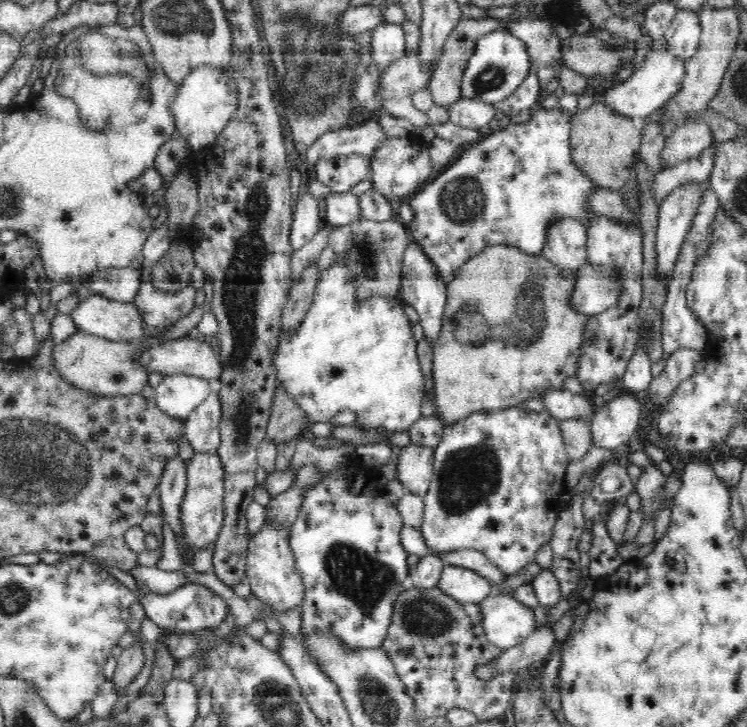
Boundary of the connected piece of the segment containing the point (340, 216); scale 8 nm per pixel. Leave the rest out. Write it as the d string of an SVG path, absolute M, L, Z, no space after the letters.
M352 190L343 194L330 194L326 198L326 222L334 227L353 224L362 218L360 197Z

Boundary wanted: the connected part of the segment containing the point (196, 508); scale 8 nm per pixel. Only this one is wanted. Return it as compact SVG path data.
M194 451L191 461L187 465L186 496L182 500L180 508L180 527L182 527L181 540L183 540L183 553L193 554L197 549L204 548L214 543L221 531L224 518L224 471L217 452L202 452L198 454Z

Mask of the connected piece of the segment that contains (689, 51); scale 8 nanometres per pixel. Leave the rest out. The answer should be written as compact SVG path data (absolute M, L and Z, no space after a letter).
M678 8L664 38L672 56L688 60L696 55L701 39L701 24L698 10Z

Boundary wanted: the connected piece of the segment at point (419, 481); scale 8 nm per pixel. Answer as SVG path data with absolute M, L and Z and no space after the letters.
M410 444L401 447L397 479L410 493L421 497L428 492L433 476L434 447Z

